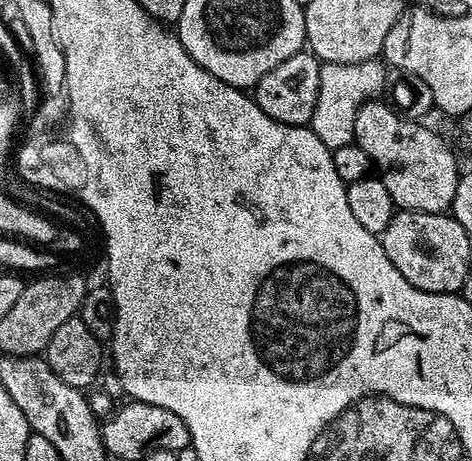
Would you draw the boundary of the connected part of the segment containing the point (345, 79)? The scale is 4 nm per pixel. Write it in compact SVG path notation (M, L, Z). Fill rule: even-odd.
M379 59L366 60L357 64L329 64L324 62L319 68L320 86L317 104L313 109L313 119L309 128L325 144L327 149L347 146L354 142L357 111L364 102L378 96L387 83L386 64Z

